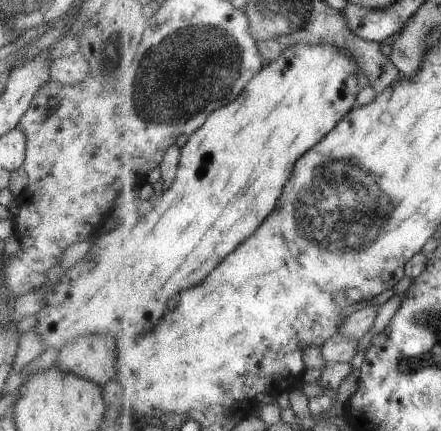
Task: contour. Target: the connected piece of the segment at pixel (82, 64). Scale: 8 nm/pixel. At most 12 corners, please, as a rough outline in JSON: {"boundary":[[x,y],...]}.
{"boundary":[[79,52],[55,58],[49,80],[73,85],[85,79],[88,63]]}

